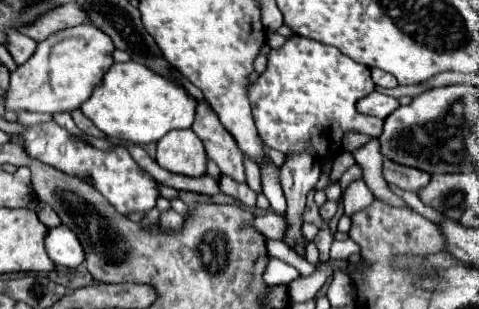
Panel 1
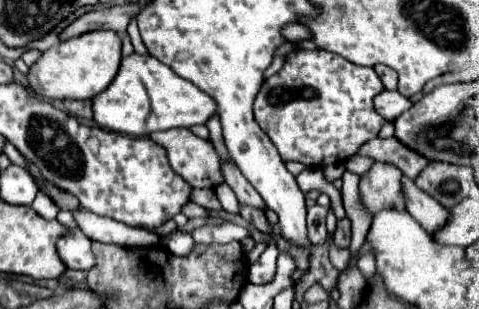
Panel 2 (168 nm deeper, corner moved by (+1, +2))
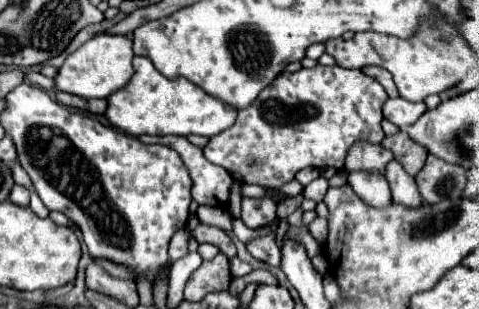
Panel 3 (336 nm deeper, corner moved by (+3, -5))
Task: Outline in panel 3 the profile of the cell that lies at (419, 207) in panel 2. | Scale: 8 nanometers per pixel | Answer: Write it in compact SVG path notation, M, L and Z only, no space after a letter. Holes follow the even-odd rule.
M391 161L387 165L387 181L395 203L401 203L403 207L421 207L425 203L417 191L415 179L407 175L397 161Z

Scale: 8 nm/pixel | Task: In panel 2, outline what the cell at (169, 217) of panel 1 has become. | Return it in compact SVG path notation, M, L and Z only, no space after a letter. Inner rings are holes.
M173 232L169 236L169 242L167 242L167 248L171 254L175 256L189 256L195 248L195 242L189 234L183 234L183 232Z

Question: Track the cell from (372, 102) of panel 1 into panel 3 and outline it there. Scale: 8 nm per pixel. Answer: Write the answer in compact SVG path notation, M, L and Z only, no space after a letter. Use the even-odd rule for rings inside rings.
M403 97L387 99L383 105L383 117L401 129L413 125L423 113L425 113L425 103L411 103Z

